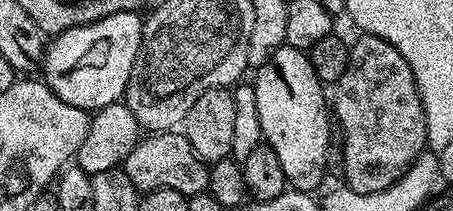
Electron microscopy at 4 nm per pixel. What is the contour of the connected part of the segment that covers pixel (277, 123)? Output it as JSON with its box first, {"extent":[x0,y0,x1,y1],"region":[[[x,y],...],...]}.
{"extent":[252,45,329,194],"region":[[[281,45],[268,63],[264,63],[253,74],[252,84],[256,91],[256,108],[260,111],[260,127],[265,144],[276,151],[276,159],[280,159],[280,167],[284,167],[286,184],[291,190],[299,193],[313,194],[314,188],[327,176],[326,156],[329,147],[328,97],[322,94],[324,85],[318,81],[316,72],[312,69],[309,56],[301,49],[294,49],[291,45]]]}

